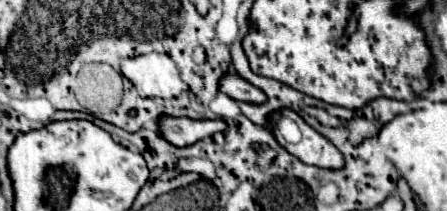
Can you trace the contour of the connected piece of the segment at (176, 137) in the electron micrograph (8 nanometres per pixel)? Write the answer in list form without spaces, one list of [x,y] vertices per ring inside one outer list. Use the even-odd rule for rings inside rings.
[[[162,117],[160,119],[160,131],[164,139],[174,143],[176,147],[192,145],[224,129],[226,129],[224,119],[202,119],[202,121],[194,121],[188,117]]]

